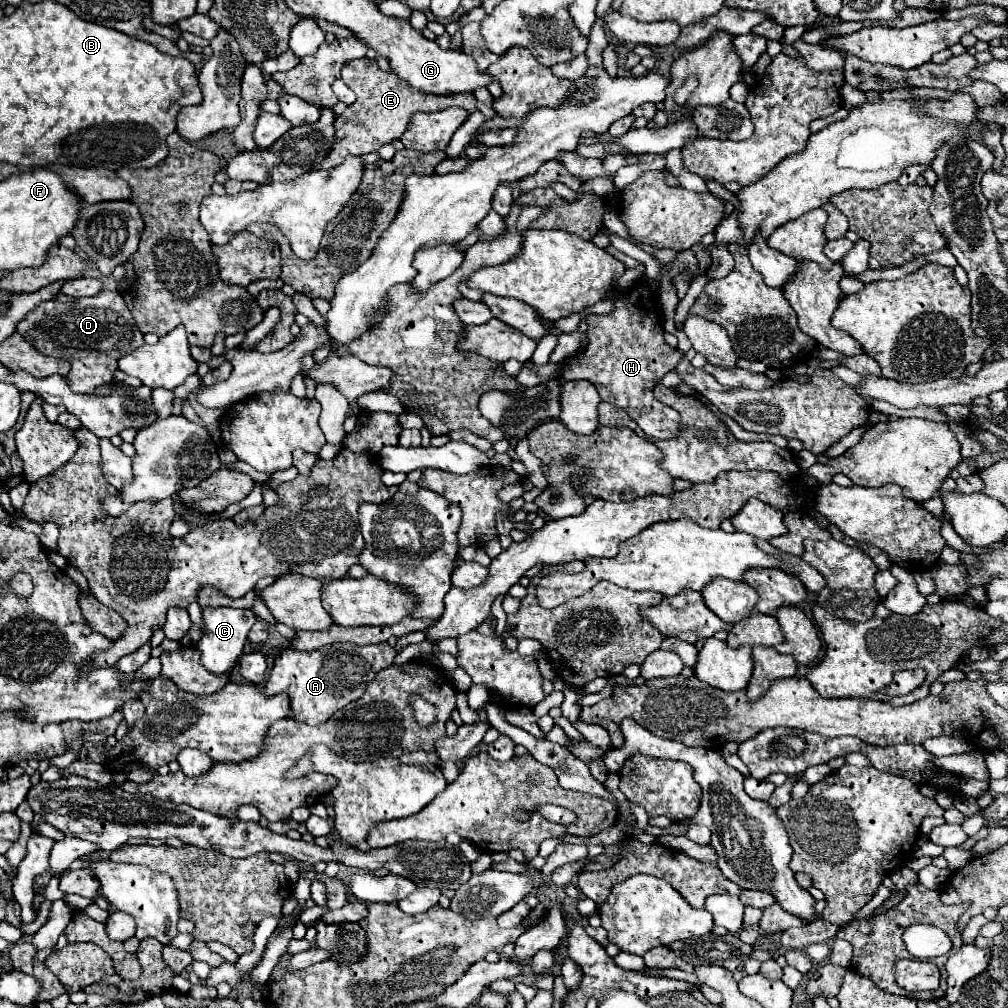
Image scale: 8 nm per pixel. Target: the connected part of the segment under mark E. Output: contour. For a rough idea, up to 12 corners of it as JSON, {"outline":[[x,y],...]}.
{"outline":[[367,57],[341,79],[357,95],[317,169],[399,139],[417,111],[477,111],[473,93],[425,95]]}

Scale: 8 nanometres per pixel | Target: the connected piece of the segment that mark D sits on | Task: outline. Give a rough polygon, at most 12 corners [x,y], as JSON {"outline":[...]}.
{"outline":[[115,289],[45,301],[17,331],[71,363],[73,391],[109,383],[145,343]]}

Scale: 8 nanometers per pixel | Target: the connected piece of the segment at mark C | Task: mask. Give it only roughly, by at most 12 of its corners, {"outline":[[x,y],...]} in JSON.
{"outline":[[203,607],[201,663],[225,673],[257,621],[251,609]]}

